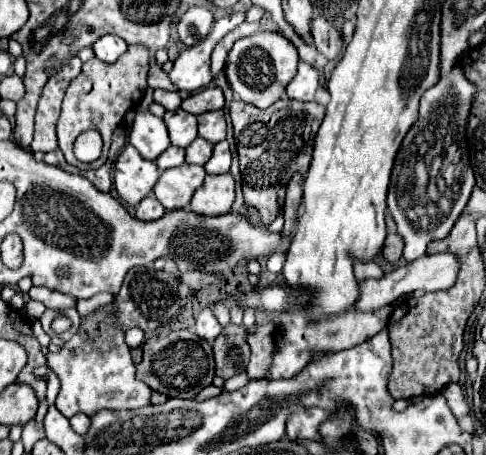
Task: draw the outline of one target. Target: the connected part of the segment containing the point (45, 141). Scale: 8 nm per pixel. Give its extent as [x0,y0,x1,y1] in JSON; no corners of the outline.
[31,57,81,151]

